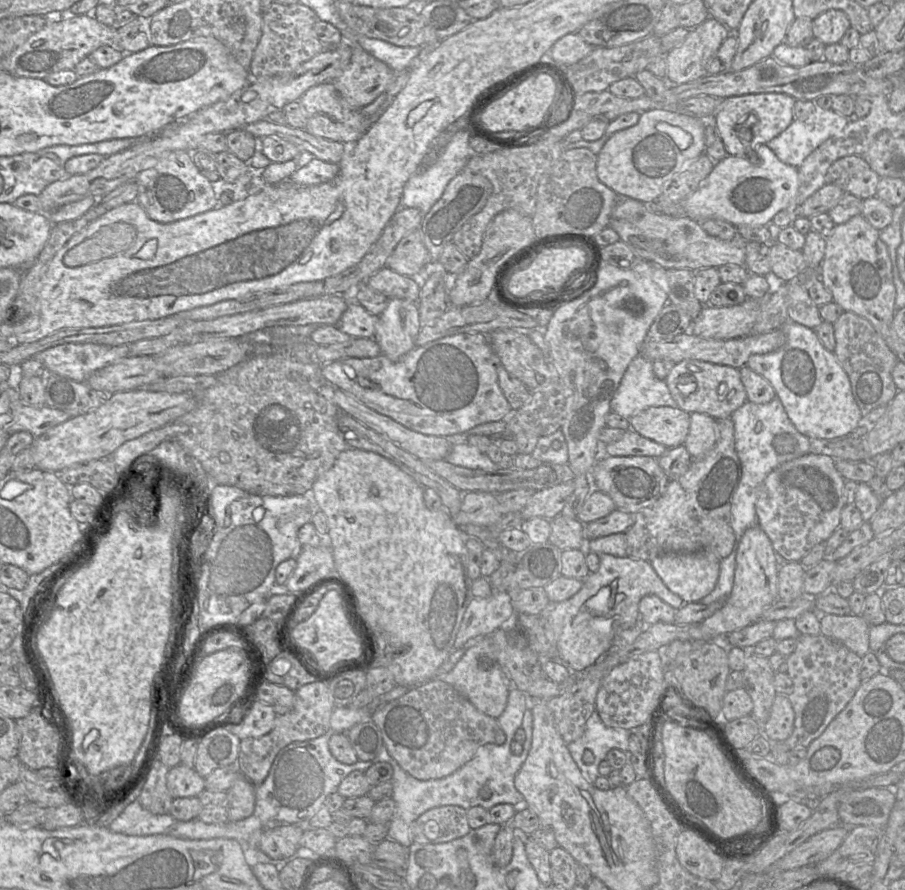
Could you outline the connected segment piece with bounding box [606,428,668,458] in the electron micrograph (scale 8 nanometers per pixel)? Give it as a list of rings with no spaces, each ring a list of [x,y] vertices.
[[[633,429],[624,431],[616,442],[607,444],[606,452],[610,456],[648,456],[661,457],[668,449],[635,432]]]

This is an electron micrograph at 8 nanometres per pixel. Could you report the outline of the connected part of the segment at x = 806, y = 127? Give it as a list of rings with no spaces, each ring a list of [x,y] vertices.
[[[815,108],[805,120],[794,119],[766,145],[785,164],[799,168],[804,159],[828,138],[840,133],[849,118],[830,109]]]

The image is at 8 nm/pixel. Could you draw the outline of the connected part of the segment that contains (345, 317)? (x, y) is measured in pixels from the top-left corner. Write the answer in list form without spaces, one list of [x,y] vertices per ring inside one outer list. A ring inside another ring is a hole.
[[[349,302],[338,324],[339,330],[352,338],[373,338],[377,316],[370,314],[358,302]]]

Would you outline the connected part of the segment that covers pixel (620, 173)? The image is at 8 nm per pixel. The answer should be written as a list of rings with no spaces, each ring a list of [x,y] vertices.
[[[652,109],[640,113],[634,126],[612,134],[597,154],[598,179],[620,196],[653,203],[669,186],[673,177],[705,151],[705,120],[681,111]]]

